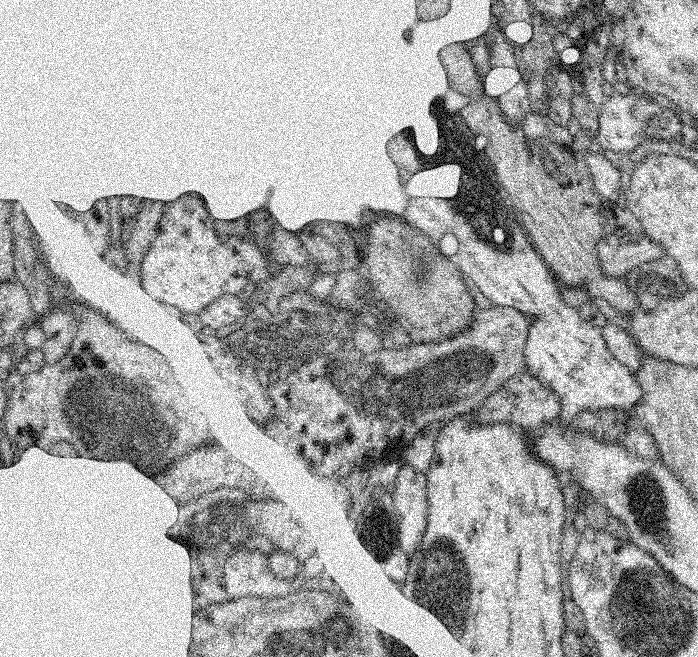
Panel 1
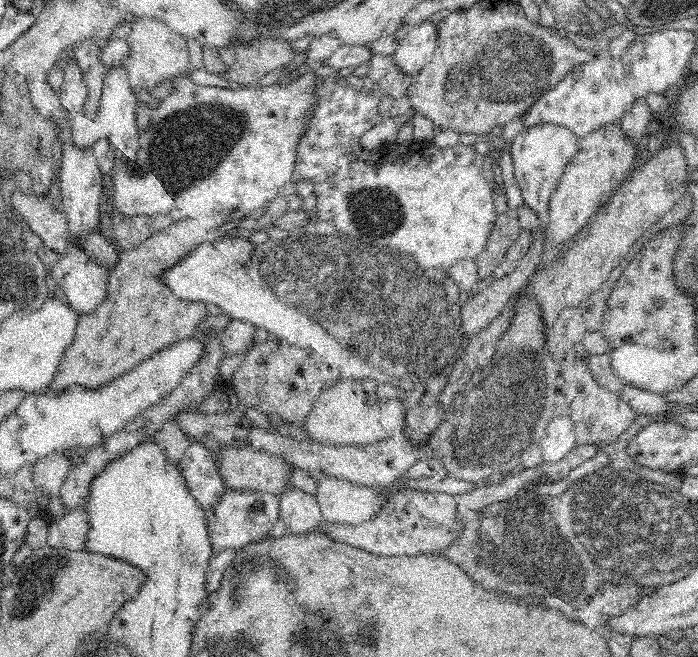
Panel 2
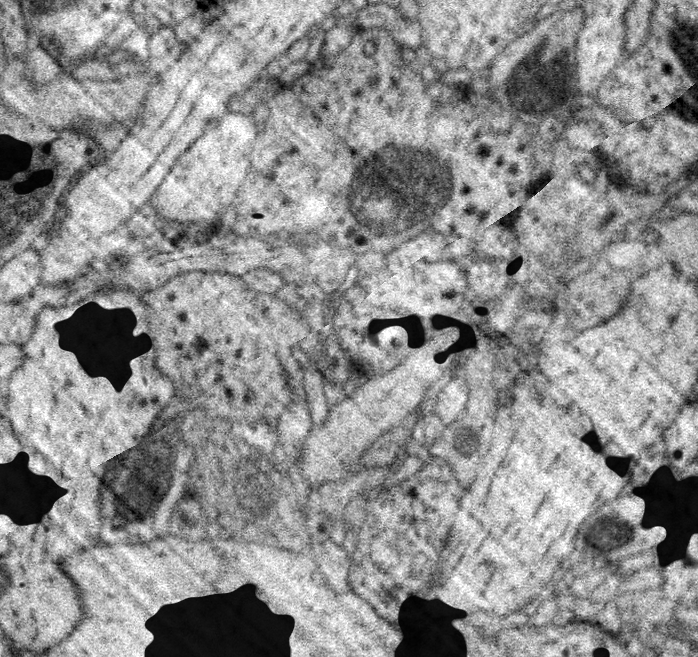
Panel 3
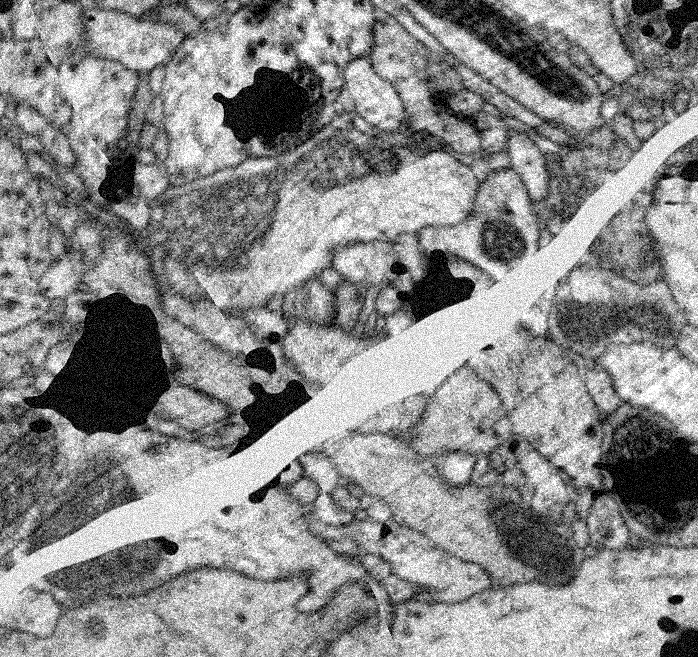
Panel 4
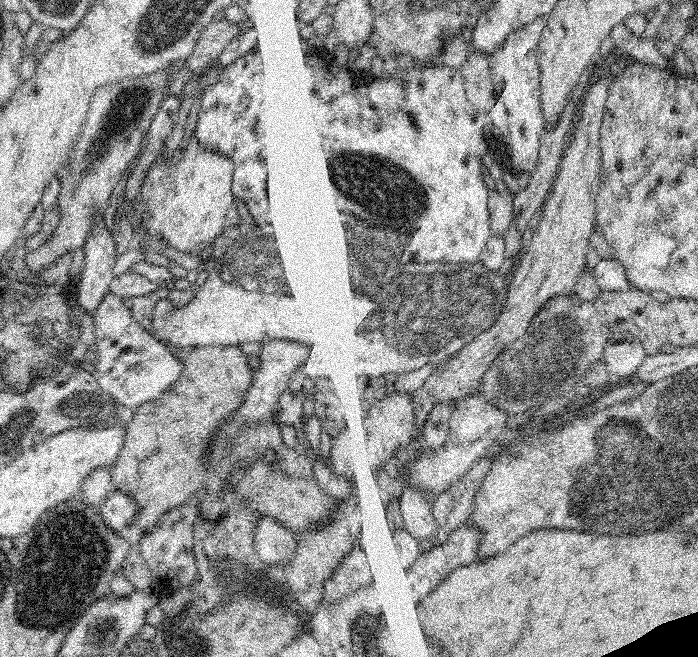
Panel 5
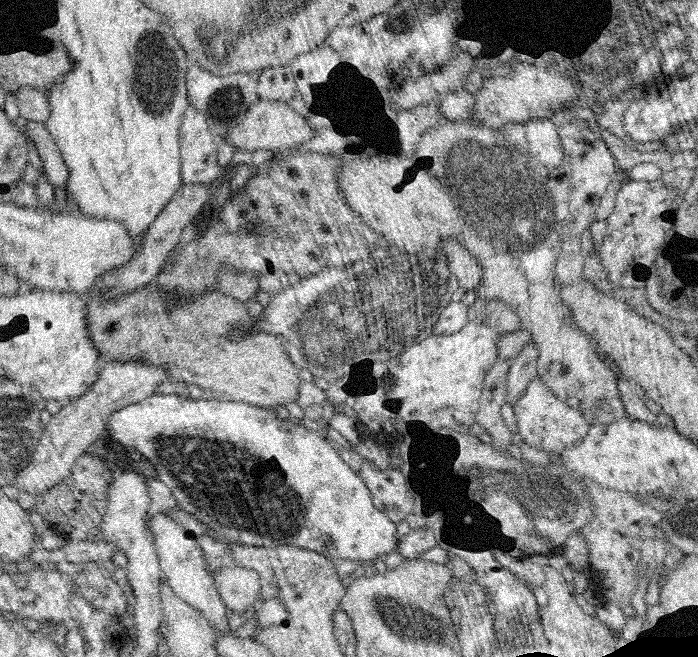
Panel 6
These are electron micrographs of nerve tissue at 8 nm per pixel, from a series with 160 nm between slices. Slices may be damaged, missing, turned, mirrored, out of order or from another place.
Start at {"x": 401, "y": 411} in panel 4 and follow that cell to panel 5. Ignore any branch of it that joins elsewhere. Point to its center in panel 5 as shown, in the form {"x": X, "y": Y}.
{"x": 395, "y": 421}

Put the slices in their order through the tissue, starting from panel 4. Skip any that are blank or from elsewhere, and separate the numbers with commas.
4, 5, 2, 6, 1, 3

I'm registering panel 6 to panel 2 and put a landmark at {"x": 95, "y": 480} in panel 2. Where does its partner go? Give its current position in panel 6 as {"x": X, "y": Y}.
{"x": 91, "y": 179}

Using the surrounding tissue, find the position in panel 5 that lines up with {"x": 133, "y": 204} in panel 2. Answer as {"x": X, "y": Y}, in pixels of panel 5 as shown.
{"x": 151, "y": 296}

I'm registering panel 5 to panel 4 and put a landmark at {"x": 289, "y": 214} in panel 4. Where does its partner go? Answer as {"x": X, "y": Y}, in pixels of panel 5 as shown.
{"x": 373, "y": 320}

